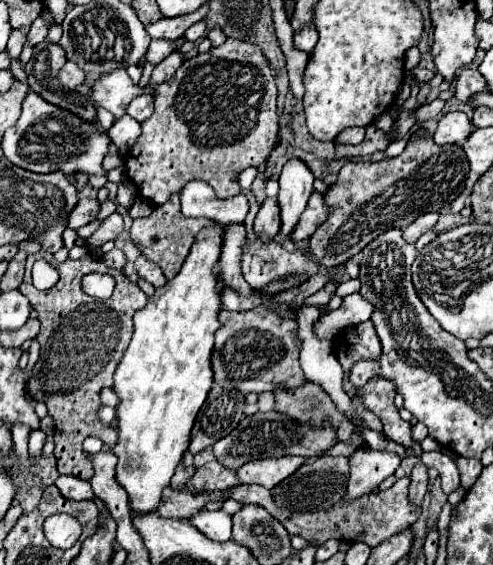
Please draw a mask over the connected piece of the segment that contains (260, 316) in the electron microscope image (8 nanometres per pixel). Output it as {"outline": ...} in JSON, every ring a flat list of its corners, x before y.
{"outline":[[257,306,247,312,229,312,221,310,219,312,219,322,223,324,217,330,215,338,215,348,211,352,211,366,213,366,213,380,219,386,235,386,235,390,247,394,247,392,273,392,275,388,297,388,303,386,305,376,299,366,299,352,301,352,301,342,297,336,297,322,289,318,281,318,275,312,267,310,265,306]]}

